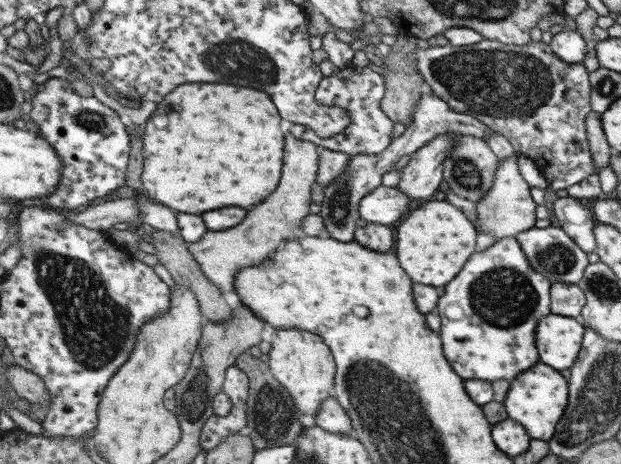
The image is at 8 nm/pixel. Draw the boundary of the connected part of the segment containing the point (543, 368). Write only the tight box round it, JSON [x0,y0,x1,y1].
[505,362,569,442]

